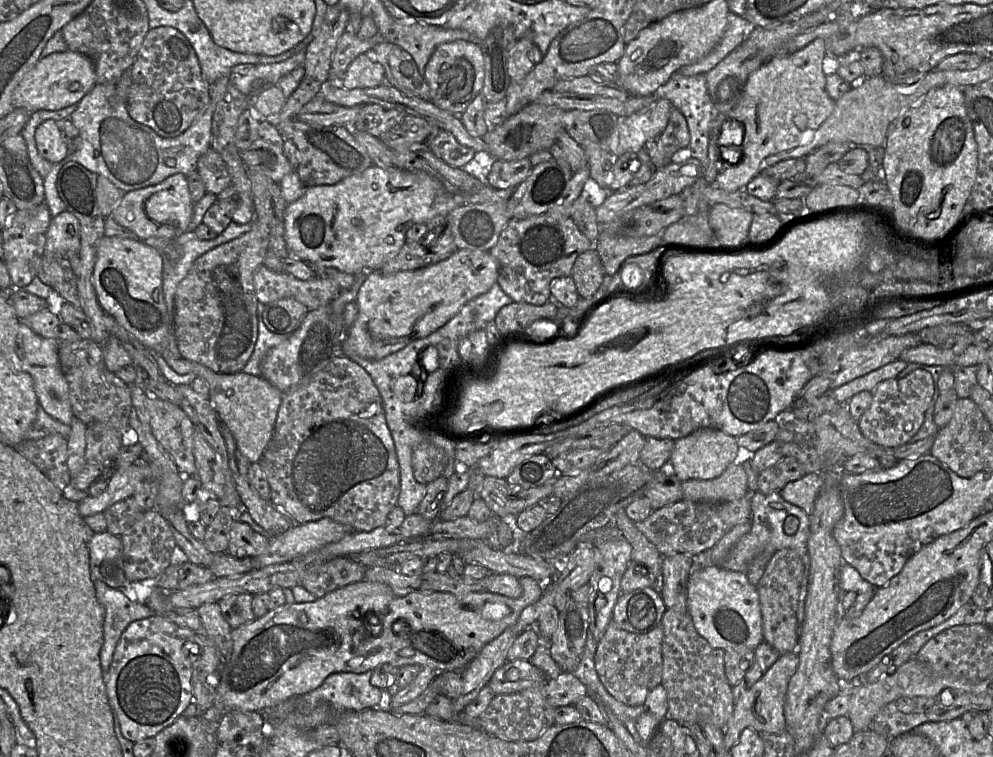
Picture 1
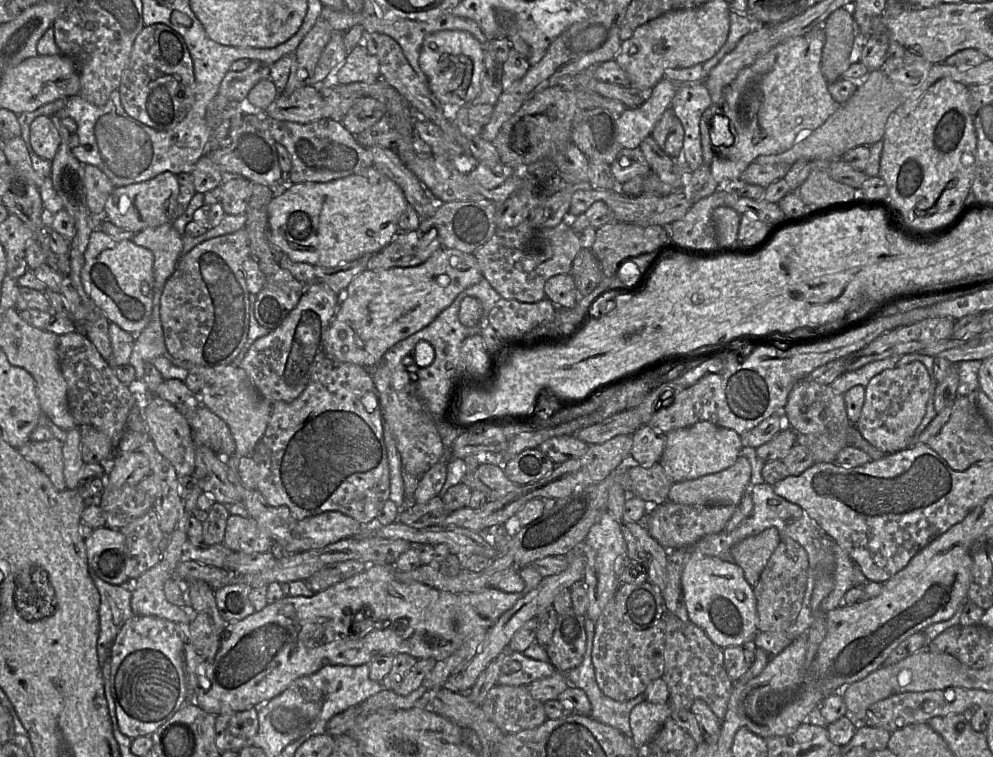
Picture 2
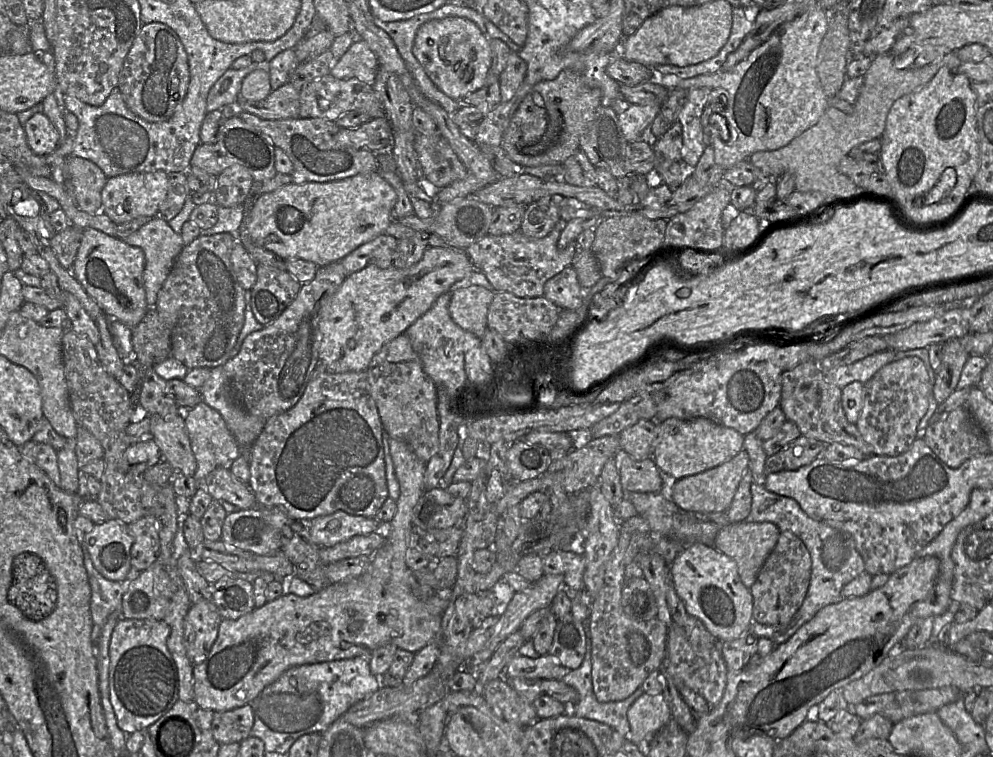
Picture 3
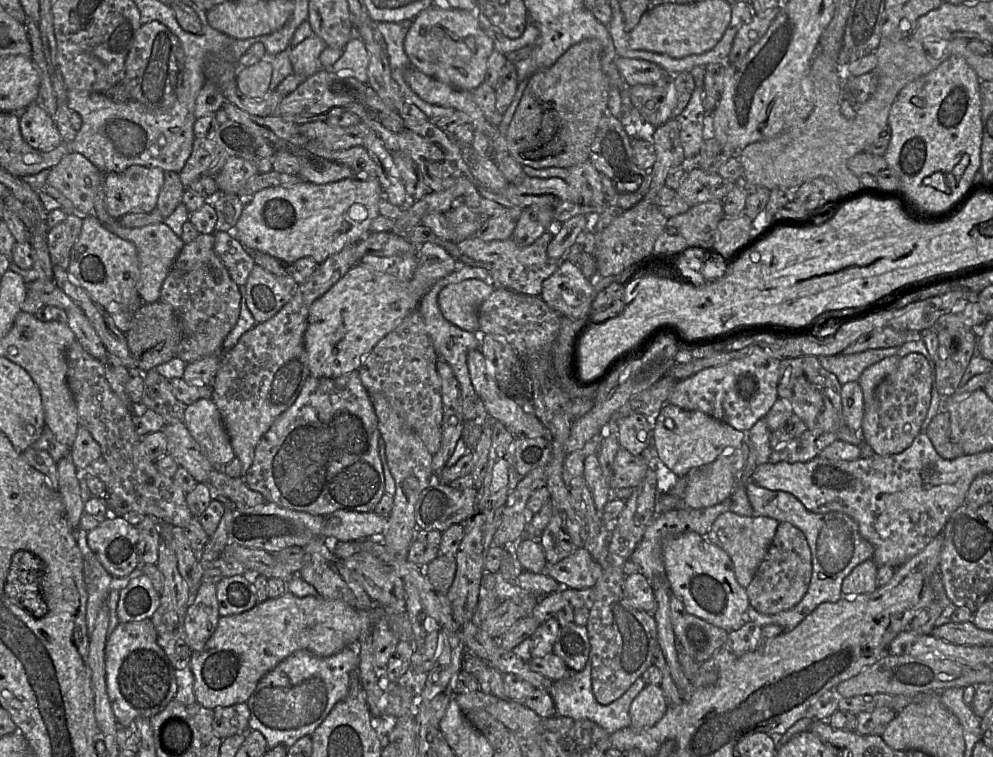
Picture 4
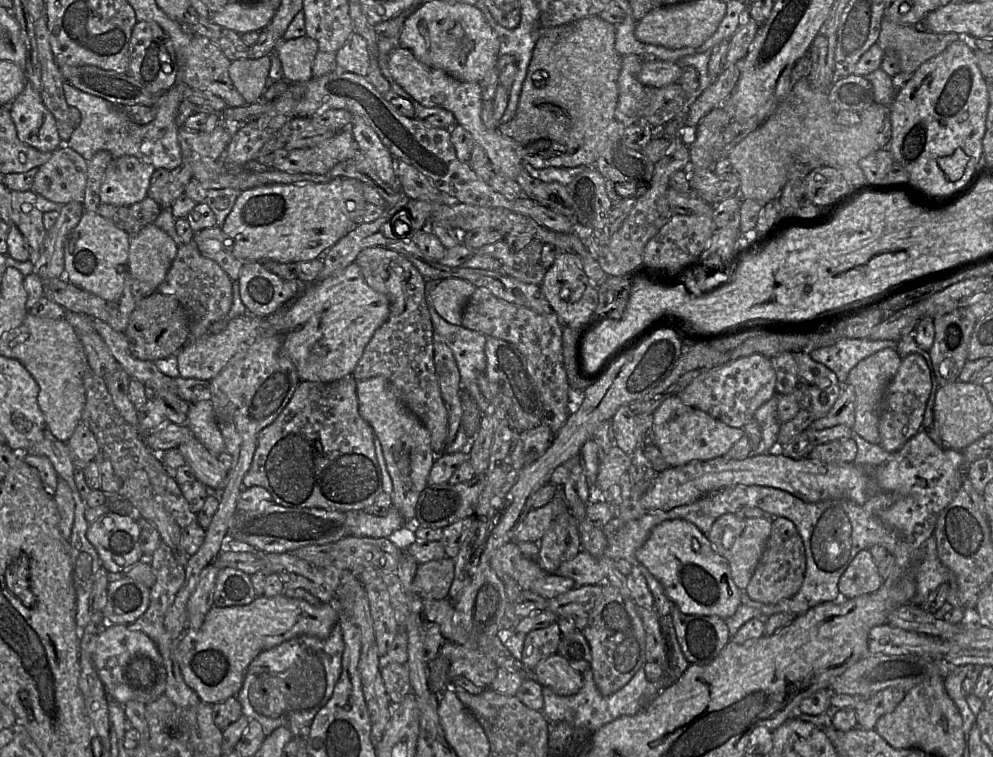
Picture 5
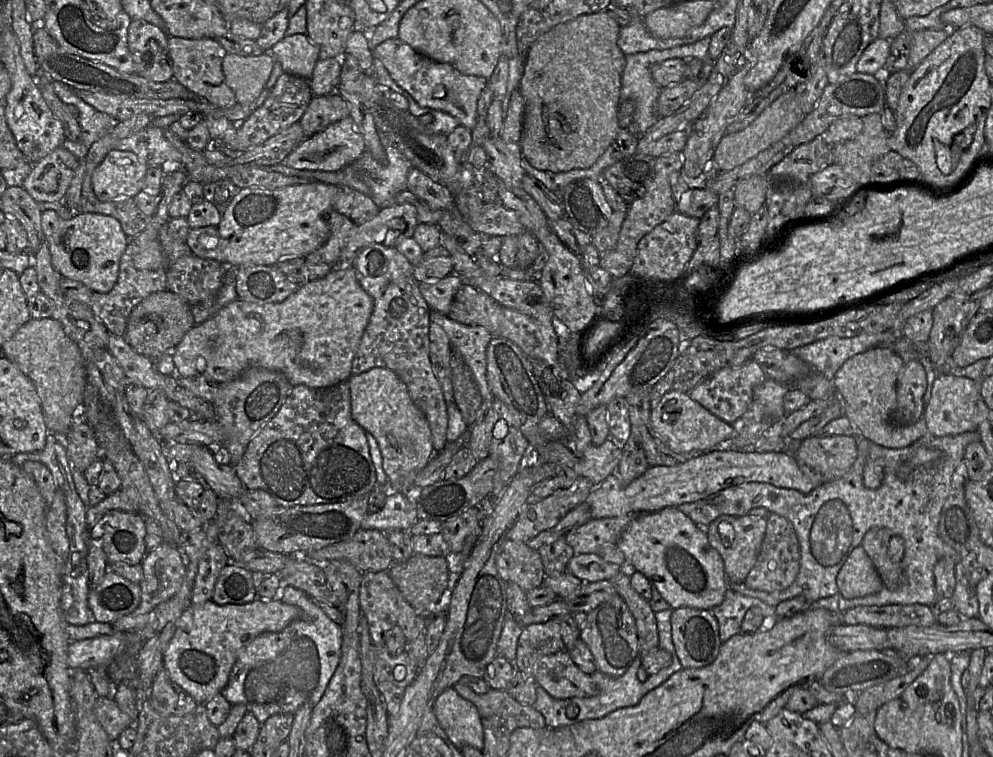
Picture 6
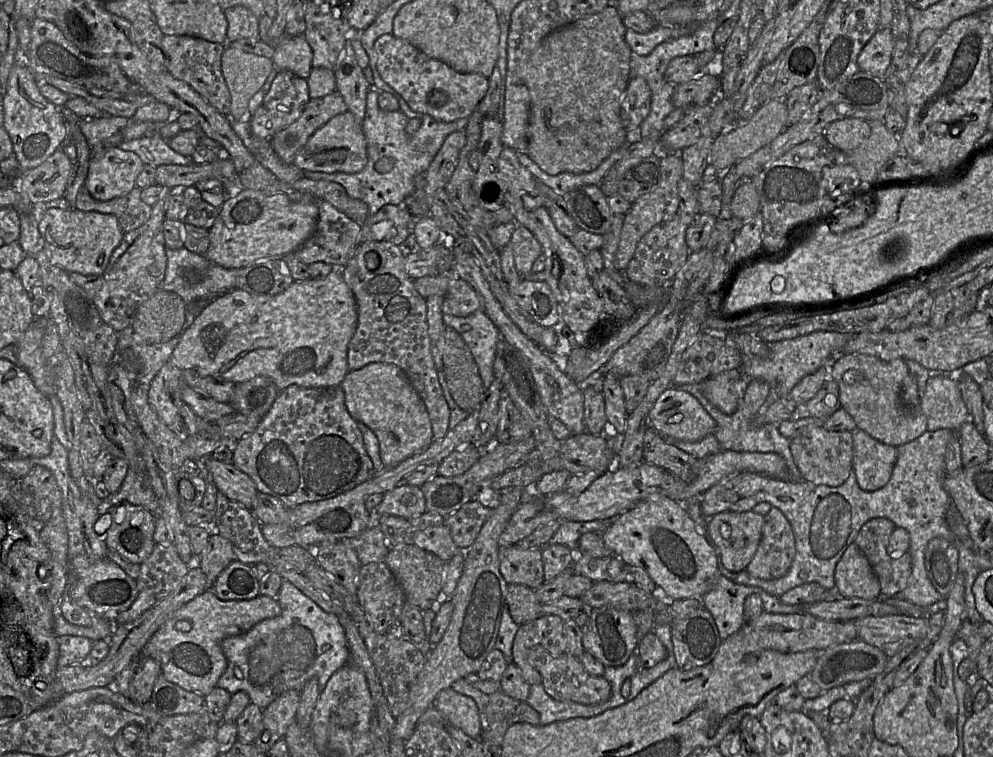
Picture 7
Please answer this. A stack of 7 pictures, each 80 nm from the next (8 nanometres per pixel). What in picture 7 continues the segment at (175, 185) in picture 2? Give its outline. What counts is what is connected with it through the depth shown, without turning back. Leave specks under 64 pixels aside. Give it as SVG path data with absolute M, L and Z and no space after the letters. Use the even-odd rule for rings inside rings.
M118 146L92 154L84 185L98 201L124 196L136 187L136 179L144 164L140 157Z

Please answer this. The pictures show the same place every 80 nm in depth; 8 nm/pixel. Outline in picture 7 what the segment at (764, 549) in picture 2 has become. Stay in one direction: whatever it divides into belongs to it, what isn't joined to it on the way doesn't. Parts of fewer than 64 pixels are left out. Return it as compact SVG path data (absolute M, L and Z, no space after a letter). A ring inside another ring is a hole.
M721 512L708 520L710 539L720 550L723 566L731 572L745 570L754 557L764 526L764 516L748 512Z

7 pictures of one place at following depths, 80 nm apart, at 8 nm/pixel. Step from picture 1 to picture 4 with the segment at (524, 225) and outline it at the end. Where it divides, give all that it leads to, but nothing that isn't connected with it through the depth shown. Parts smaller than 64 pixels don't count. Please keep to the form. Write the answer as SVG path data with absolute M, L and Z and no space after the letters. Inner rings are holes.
M548 229L531 245L520 247L511 239L483 241L470 237L457 243L460 252L477 261L491 265L489 273L493 279L494 288L507 288L516 293L530 296L540 296L543 282L549 278L561 265L564 258L552 259L547 255L547 248L554 237L555 229Z

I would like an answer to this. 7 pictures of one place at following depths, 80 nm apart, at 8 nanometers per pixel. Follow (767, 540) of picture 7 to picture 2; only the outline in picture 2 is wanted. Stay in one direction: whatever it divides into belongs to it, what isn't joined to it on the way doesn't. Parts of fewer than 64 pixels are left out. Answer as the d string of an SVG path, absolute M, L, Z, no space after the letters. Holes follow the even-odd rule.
M781 538L761 572L758 583L753 588L759 631L785 631L793 624L804 599L808 567L809 559L806 550L792 538Z

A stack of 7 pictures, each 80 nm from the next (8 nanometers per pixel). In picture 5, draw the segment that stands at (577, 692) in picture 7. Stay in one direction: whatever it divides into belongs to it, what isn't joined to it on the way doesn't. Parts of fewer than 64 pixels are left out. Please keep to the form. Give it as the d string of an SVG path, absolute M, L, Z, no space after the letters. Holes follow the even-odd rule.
M558 653L541 660L533 671L535 681L560 696L576 694L583 685L582 674Z

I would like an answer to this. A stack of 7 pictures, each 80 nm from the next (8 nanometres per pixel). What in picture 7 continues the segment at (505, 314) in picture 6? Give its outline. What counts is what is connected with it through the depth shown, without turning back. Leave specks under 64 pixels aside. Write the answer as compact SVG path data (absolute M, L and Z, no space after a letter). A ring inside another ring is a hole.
M459 277L449 283L442 304L442 313L466 317L481 308L479 296L469 283Z

